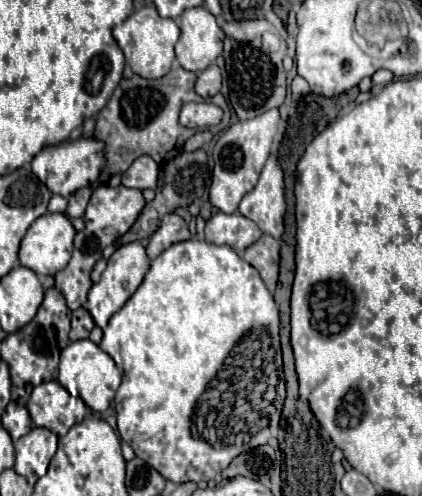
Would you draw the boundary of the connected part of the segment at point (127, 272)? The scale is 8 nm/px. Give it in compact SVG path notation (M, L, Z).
M138 242L124 244L124 246L120 246L120 248L110 256L106 270L102 272L100 280L90 288L88 300L86 300L86 304L84 304L84 308L92 314L96 326L106 328L110 316L116 314L116 312L128 302L128 298L138 290L138 286L142 284L142 278L144 278L144 274L148 272L148 268L150 268L150 260L148 260L148 256L146 256L146 252L144 252L144 246L138 244Z

